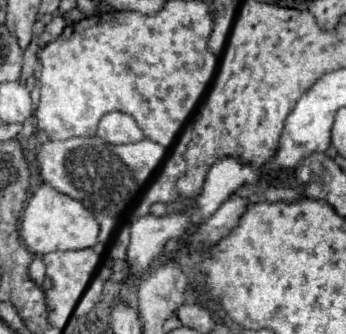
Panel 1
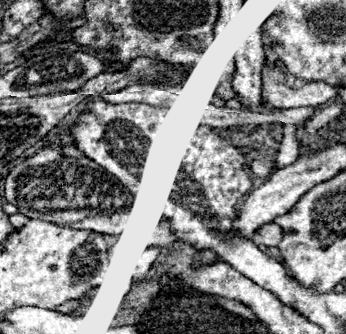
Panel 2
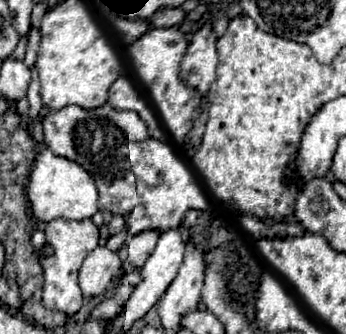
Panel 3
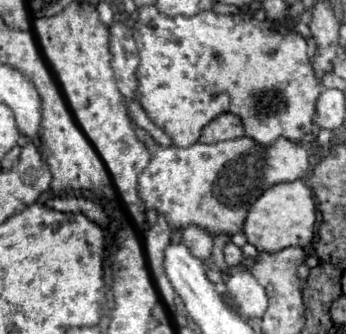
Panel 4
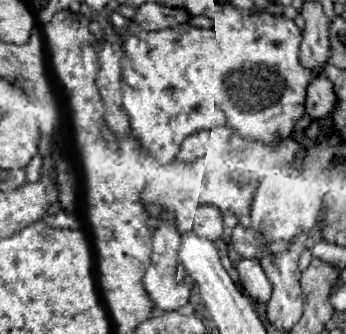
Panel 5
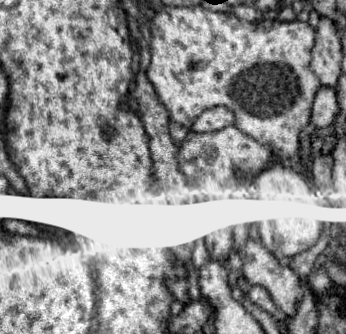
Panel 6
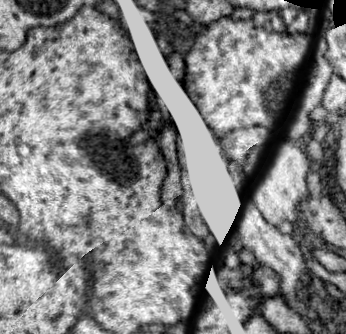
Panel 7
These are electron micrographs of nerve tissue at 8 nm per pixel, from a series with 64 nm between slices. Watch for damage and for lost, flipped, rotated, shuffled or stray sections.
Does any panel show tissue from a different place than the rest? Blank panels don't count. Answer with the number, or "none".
2

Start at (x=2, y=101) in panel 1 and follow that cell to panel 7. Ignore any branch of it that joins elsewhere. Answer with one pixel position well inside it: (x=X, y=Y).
(x=338, y=92)

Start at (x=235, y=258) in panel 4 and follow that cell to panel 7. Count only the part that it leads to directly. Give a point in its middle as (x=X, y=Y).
(x=281, y=253)

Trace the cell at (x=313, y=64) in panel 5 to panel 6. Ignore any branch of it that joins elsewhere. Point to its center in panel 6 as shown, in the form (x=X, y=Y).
(x=326, y=56)

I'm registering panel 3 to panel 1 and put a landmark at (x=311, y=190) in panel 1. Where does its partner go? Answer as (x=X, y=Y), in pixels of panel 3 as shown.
(x=308, y=220)

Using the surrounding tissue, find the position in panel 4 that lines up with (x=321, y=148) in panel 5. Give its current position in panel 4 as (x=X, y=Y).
(x=326, y=163)

